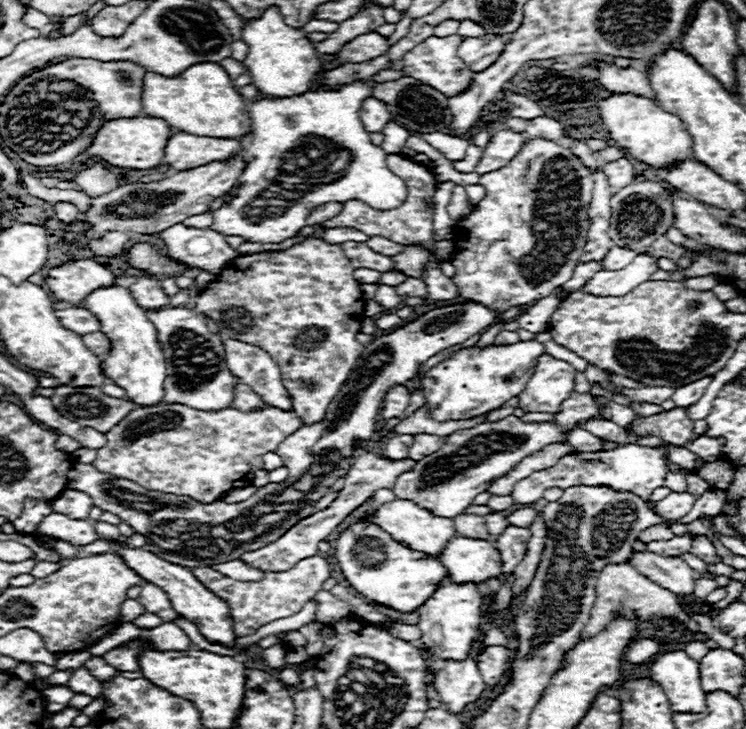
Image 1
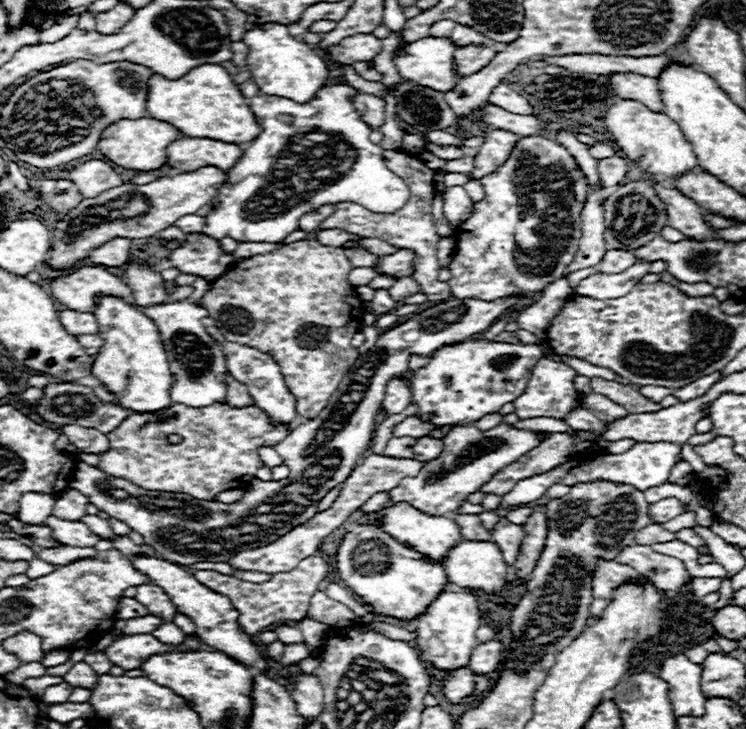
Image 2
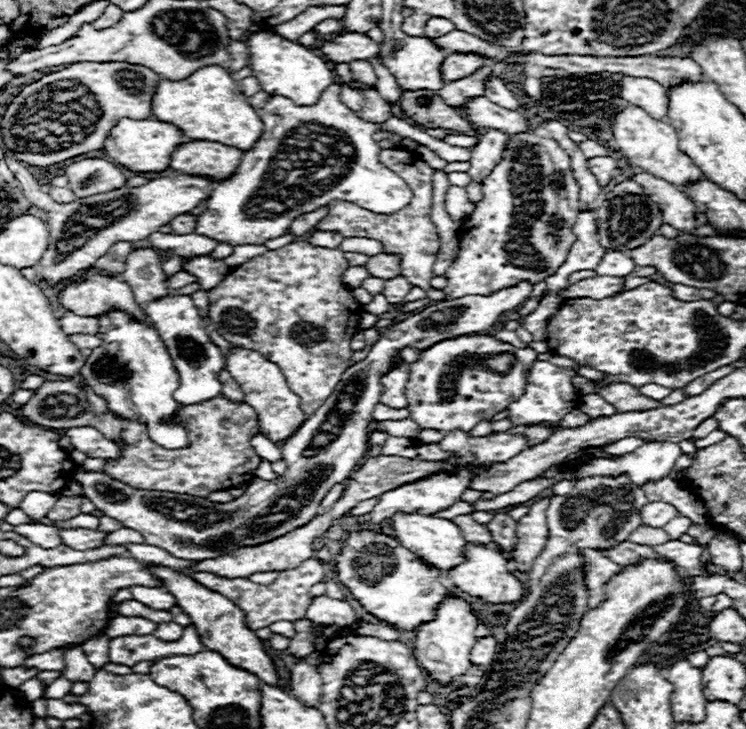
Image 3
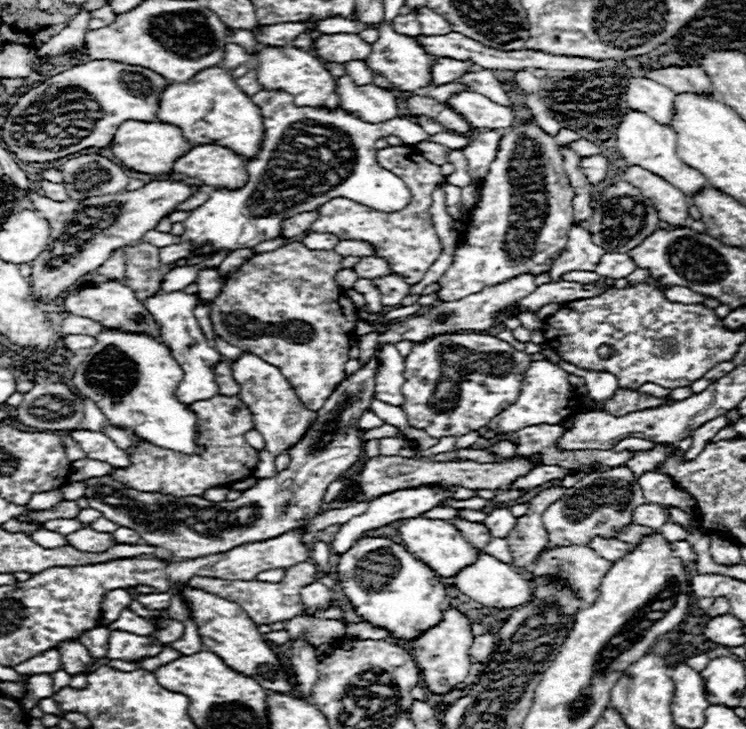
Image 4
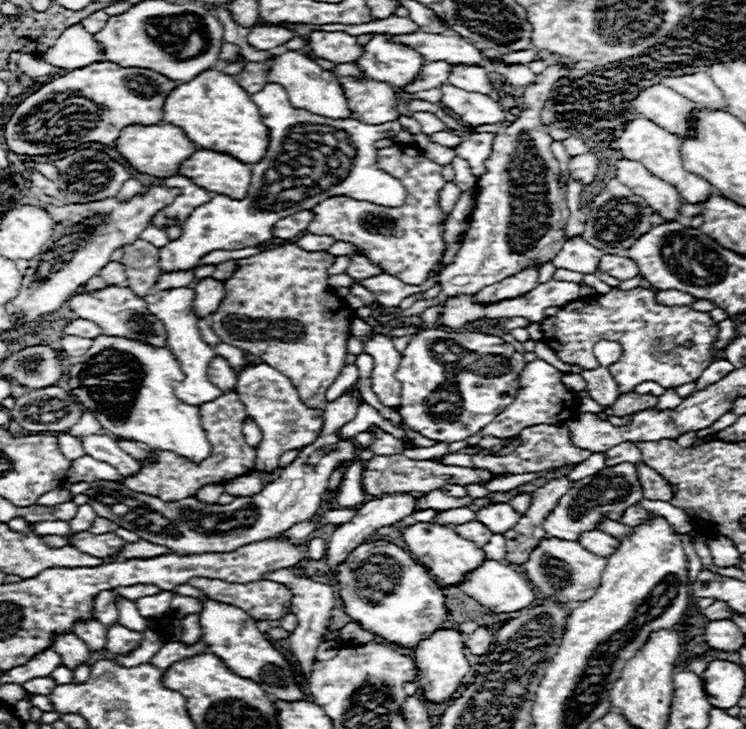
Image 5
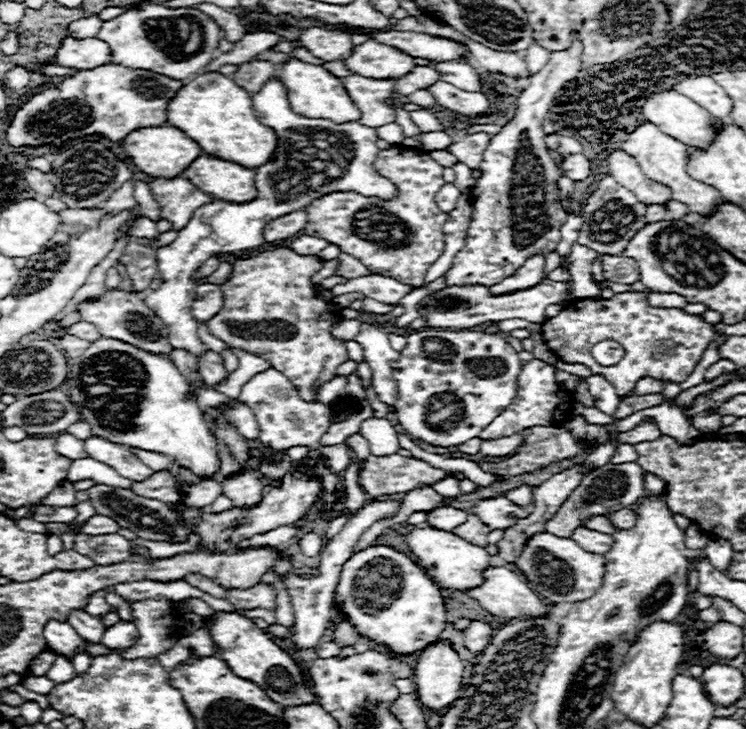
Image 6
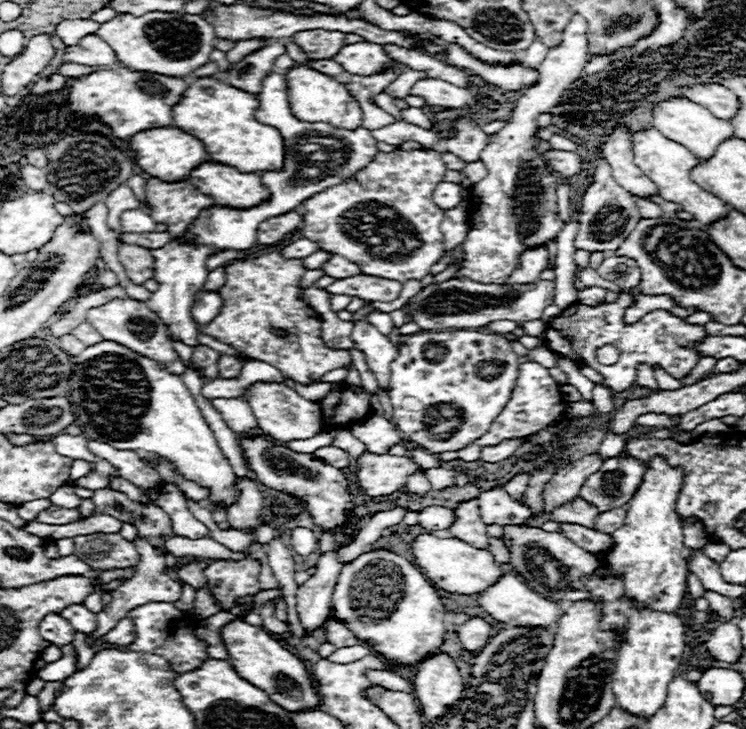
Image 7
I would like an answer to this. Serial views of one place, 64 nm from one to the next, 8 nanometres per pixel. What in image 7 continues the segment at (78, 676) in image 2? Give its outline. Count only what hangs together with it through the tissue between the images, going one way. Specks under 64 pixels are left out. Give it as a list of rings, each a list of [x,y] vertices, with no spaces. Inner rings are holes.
[[[48,614],[44,622],[40,622],[40,634],[54,646],[62,648],[66,644],[72,644],[74,640],[74,628],[68,620],[64,620],[58,614]]]

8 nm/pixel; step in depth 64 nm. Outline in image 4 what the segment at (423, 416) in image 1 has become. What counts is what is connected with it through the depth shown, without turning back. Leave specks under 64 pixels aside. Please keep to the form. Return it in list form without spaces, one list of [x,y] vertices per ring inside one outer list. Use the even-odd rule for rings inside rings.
[[[382,424],[378,428],[372,428],[372,430],[366,430],[364,434],[364,440],[370,440],[370,438],[386,438],[386,436],[400,436],[400,430],[392,424]]]

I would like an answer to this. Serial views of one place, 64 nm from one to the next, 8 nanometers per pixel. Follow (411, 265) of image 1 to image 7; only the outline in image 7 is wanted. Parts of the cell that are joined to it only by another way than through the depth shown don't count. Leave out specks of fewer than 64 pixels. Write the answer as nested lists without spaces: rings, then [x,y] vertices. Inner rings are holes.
[[[334,254],[322,268],[324,268],[326,274],[332,276],[332,278],[350,278],[352,274],[362,274],[362,270],[360,270],[360,266],[358,266],[356,262],[350,262],[350,260],[340,258],[340,256],[336,256],[336,254]]]

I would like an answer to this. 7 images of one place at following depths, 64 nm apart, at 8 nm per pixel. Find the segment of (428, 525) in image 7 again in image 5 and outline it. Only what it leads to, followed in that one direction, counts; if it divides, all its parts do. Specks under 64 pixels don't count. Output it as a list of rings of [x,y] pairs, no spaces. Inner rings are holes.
[[[452,508],[452,510],[444,510],[434,522],[456,526],[460,522],[472,522],[472,520],[478,520],[474,510],[470,510],[470,508]]]

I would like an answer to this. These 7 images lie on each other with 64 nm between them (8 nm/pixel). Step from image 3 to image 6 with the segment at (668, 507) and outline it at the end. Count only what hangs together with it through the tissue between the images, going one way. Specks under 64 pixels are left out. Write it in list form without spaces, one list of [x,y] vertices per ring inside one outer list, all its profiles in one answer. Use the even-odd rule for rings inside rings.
[[[624,508],[624,510],[618,510],[616,514],[608,514],[608,518],[612,518],[614,526],[618,528],[630,528],[636,524],[636,512],[632,508]]]

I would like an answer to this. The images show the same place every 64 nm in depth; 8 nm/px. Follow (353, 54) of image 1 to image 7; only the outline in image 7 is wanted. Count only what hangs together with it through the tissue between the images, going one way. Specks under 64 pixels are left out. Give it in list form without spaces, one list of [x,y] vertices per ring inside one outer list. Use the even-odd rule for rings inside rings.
[[[302,30],[292,38],[314,60],[332,60],[346,46],[346,34],[330,30]]]

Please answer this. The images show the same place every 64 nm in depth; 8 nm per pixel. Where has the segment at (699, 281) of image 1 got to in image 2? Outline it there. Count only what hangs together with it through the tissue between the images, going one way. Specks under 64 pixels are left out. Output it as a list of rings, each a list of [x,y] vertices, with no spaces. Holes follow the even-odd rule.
[[[696,282],[696,284],[678,284],[680,290],[684,290],[684,294],[692,294],[692,296],[700,296],[700,294],[712,294],[714,286],[708,282]]]

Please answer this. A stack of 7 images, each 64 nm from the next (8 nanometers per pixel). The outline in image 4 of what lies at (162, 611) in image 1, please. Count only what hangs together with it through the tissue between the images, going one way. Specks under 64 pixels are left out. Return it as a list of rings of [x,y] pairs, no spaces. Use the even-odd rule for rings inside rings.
[[[132,588],[132,596],[144,604],[146,608],[150,610],[164,610],[170,606],[170,598],[172,598],[172,592],[152,592],[152,594],[136,594],[134,588]]]

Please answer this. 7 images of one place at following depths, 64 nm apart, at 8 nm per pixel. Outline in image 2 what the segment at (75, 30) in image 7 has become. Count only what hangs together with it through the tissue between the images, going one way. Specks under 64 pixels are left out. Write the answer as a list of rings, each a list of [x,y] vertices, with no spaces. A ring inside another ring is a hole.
[[[118,4],[108,12],[100,12],[96,18],[96,32],[100,34],[114,34],[122,30],[122,26],[136,14],[136,8],[130,4]]]

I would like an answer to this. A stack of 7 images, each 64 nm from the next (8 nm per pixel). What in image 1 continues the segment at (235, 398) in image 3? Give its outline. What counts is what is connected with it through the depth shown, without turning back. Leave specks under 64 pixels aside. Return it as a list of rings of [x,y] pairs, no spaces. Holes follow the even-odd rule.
[[[240,384],[236,388],[236,404],[234,404],[236,410],[240,412],[248,412],[248,410],[264,410],[268,408],[268,404],[264,404],[264,400],[252,392],[250,386],[246,384]]]

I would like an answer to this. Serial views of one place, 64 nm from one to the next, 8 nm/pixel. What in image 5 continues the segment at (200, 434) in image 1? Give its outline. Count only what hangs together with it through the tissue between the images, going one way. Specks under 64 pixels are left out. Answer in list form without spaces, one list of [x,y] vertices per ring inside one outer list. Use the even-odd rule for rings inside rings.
[[[224,394],[212,402],[204,402],[198,406],[202,416],[202,426],[206,430],[206,438],[212,446],[212,454],[202,462],[190,462],[178,454],[166,450],[154,450],[156,462],[142,462],[138,474],[124,478],[124,486],[136,490],[140,494],[152,494],[164,500],[180,500],[194,496],[206,484],[222,484],[234,480],[238,476],[248,474],[256,462],[256,448],[248,446],[242,434],[244,420],[248,418],[244,404],[238,400],[238,394]]]

